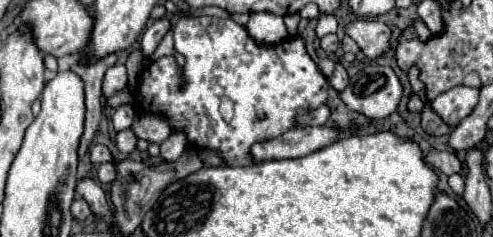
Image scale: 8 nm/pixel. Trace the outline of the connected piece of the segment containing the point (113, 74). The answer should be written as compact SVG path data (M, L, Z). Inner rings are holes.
M115 64L111 66L107 72L105 72L105 78L103 78L103 96L109 98L113 96L115 92L127 88L127 70L123 64Z

